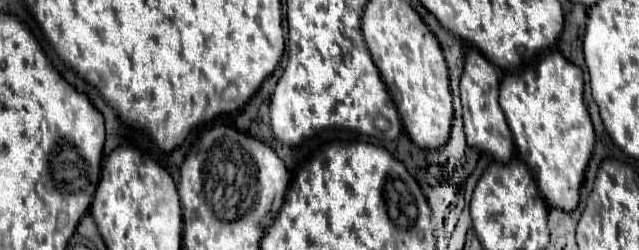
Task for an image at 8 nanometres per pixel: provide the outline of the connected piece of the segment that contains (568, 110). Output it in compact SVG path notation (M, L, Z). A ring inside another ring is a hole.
M546 53L538 65L508 73L500 83L500 105L514 143L552 207L574 209L594 149L594 125L584 105L584 75L562 53Z

